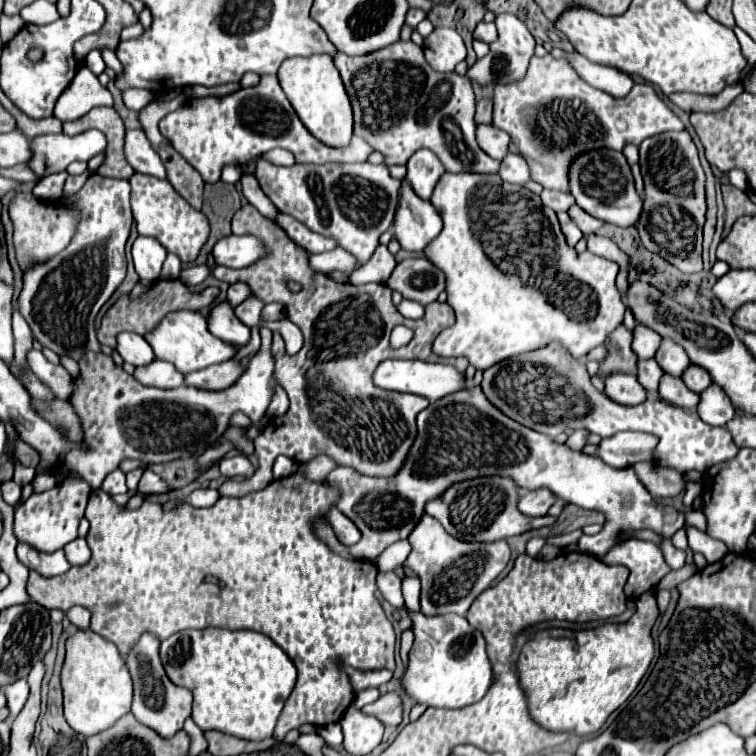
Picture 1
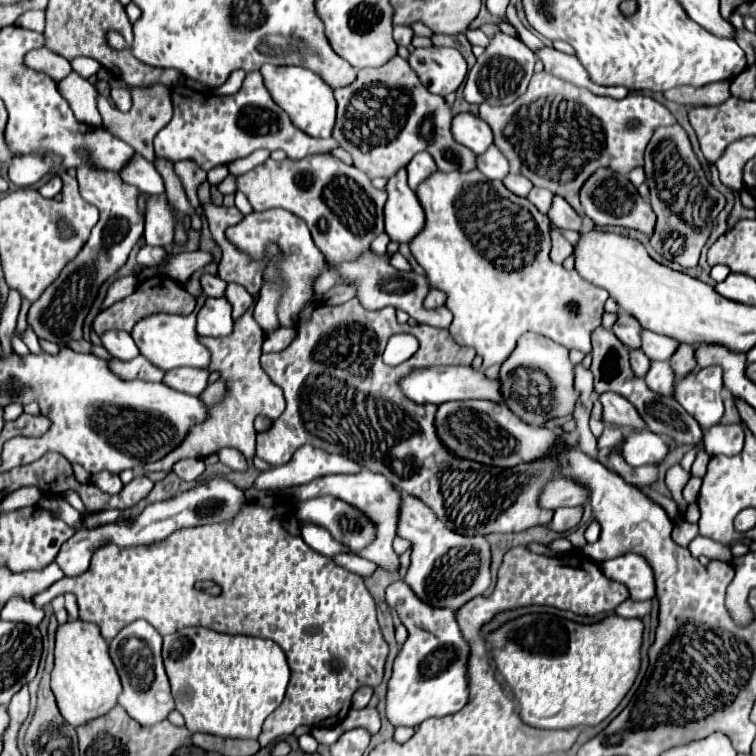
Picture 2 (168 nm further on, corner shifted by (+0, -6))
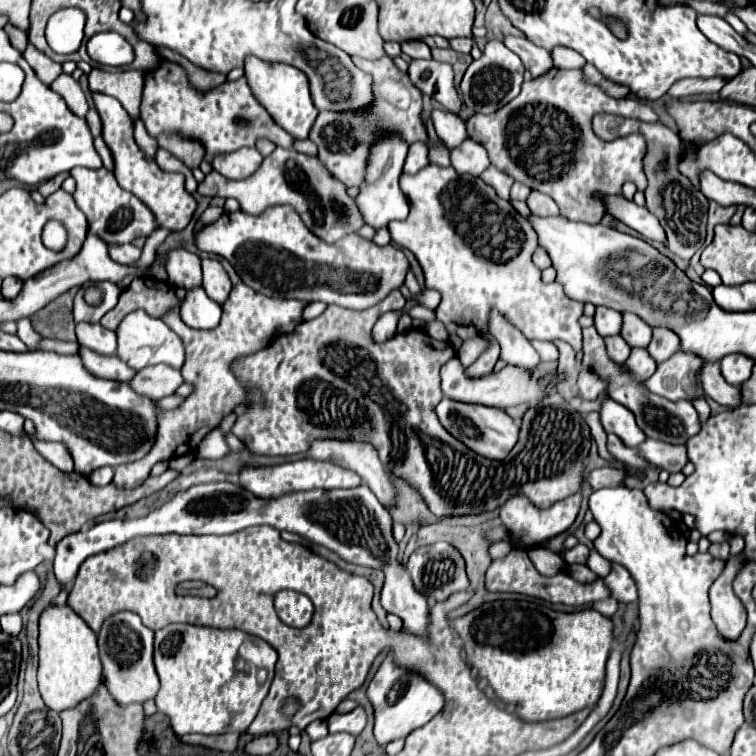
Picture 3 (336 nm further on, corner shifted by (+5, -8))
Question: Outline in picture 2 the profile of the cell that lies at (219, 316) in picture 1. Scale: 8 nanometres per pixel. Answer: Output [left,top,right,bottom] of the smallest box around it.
[196,297,234,337]

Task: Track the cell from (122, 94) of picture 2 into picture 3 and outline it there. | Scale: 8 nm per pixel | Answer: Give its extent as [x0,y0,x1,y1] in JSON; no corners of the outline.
[93,93,197,231]

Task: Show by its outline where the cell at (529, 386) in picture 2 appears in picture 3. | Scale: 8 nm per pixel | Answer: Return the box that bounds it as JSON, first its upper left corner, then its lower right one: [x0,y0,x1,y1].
[489,309,541,373]

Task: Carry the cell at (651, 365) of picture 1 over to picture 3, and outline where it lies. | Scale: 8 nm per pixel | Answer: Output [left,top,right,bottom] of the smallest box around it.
[605,335,631,363]

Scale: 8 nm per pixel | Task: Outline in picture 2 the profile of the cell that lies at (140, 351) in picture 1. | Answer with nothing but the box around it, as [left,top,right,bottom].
[102,331,140,361]

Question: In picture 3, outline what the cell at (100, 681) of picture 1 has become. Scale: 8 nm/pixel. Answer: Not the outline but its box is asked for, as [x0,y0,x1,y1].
[37,605,101,711]

